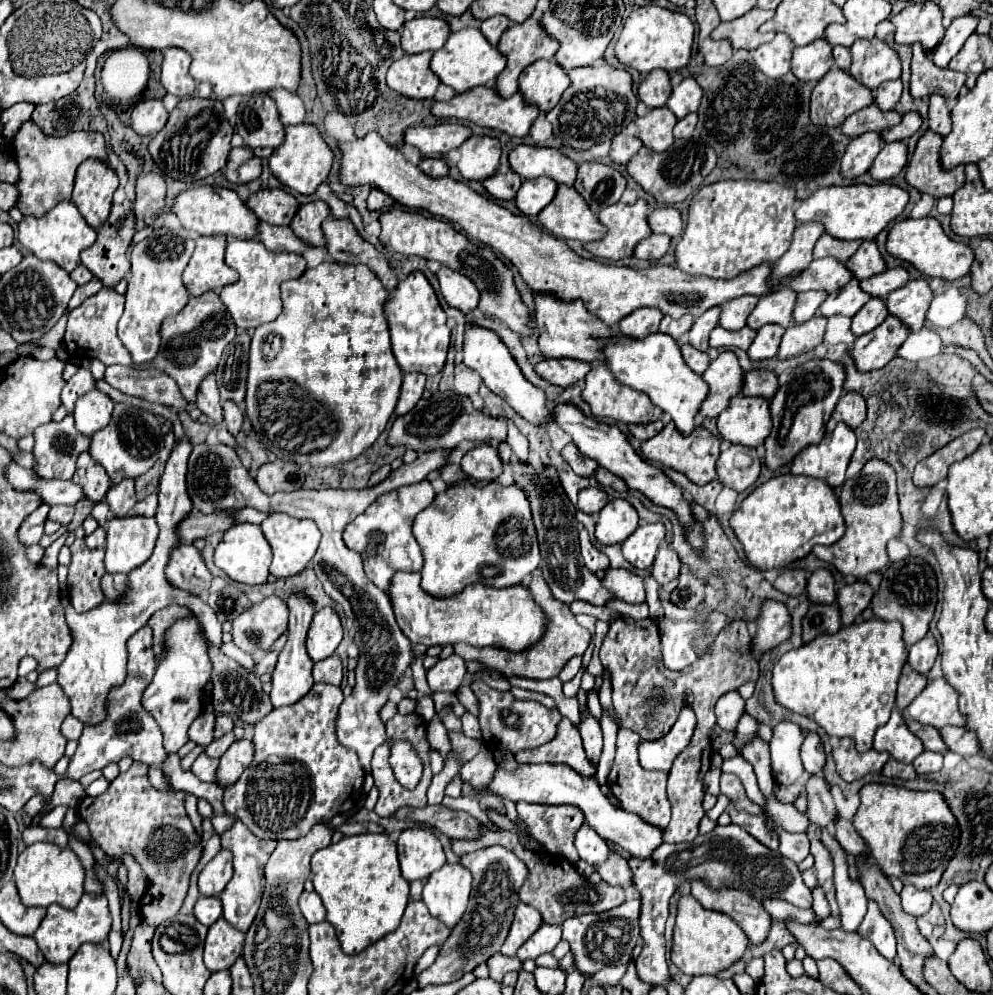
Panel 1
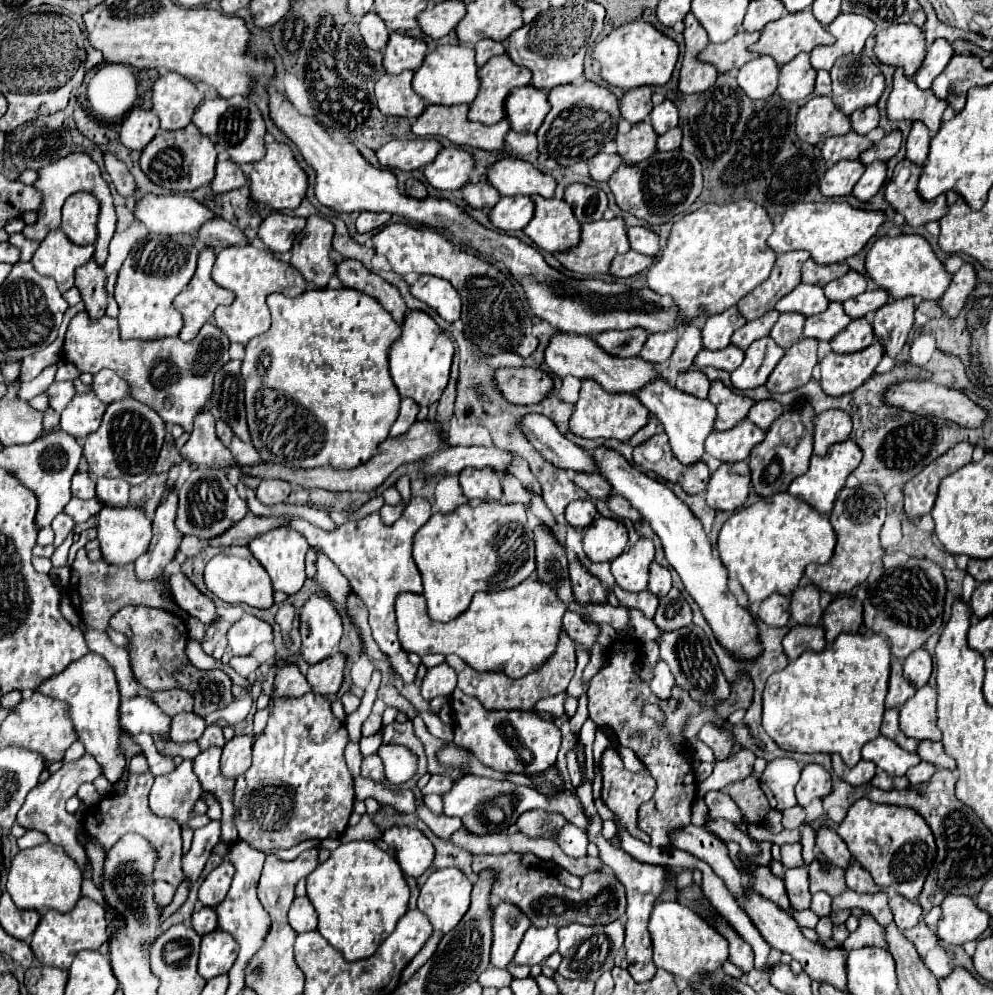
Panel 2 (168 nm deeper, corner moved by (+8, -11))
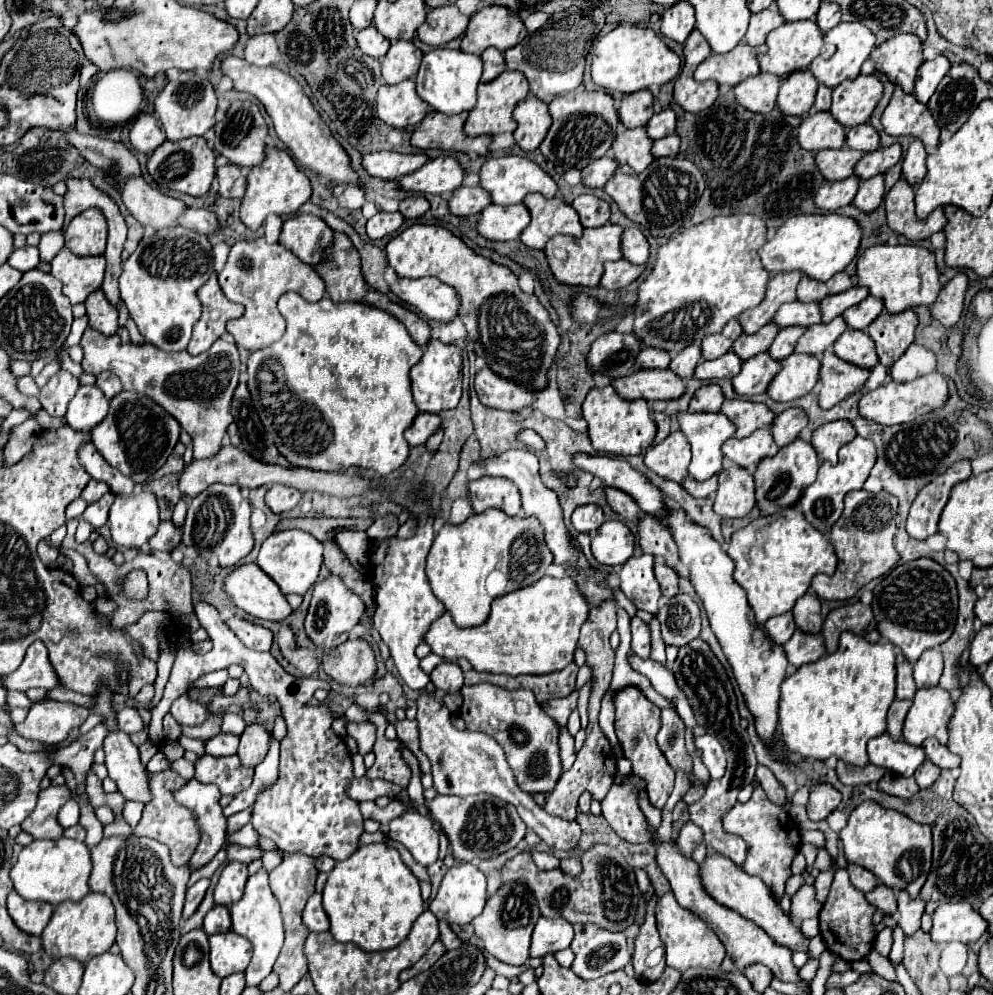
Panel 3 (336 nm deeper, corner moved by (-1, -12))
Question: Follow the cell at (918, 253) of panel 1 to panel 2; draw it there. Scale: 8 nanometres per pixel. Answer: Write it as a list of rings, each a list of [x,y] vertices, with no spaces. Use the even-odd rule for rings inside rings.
[[[901,234],[897,238],[877,238],[865,256],[865,272],[873,280],[875,288],[889,292],[893,300],[907,296],[919,296],[923,300],[937,300],[947,290],[951,274],[937,260],[931,244],[917,234]]]

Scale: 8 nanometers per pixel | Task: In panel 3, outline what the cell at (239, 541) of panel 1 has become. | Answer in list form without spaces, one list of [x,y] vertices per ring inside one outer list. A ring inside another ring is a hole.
[[[256,563],[234,567],[226,575],[222,589],[236,607],[258,619],[282,621],[292,613],[280,587]]]

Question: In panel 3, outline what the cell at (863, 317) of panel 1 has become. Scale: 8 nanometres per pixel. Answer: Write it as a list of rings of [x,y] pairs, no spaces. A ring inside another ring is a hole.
[[[846,329],[834,343],[834,353],[858,367],[872,369],[878,363],[874,341],[870,339],[870,335],[866,335],[866,331],[860,329]]]

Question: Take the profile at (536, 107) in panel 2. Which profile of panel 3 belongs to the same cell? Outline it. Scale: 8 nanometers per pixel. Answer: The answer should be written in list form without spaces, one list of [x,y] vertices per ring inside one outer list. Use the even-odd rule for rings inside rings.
[[[528,95],[524,101],[520,101],[514,109],[514,119],[518,123],[514,131],[516,143],[524,151],[534,151],[546,137],[550,129],[550,113],[548,105],[542,103],[540,99],[534,99],[534,95]]]

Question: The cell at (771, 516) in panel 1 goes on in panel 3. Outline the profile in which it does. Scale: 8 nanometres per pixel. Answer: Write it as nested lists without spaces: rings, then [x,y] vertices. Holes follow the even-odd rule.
[[[798,505],[786,507],[786,511],[780,511],[774,517],[766,515],[750,521],[732,535],[726,553],[736,563],[734,579],[740,587],[744,587],[748,603],[760,625],[774,615],[790,611],[794,603],[808,591],[810,579],[816,573],[832,575],[838,563],[828,535],[816,527],[810,527],[802,511],[798,511]]]

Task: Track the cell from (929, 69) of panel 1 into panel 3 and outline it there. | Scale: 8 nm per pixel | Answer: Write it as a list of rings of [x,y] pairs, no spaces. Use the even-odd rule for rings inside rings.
[[[900,87],[894,89],[894,95],[882,113],[882,125],[888,135],[920,137],[924,145],[934,147],[940,141],[940,127],[926,103],[918,103],[912,93],[904,93]]]

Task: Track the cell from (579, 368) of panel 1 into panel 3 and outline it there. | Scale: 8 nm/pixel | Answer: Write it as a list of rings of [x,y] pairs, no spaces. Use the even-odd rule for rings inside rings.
[[[484,367],[482,371],[476,373],[474,389],[484,405],[494,409],[506,409],[512,413],[532,405],[538,397],[538,391],[526,391],[522,383],[514,383],[512,379],[502,379],[490,367]]]

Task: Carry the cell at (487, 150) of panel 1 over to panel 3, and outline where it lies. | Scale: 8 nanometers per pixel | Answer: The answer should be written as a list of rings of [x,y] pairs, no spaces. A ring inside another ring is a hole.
[[[442,155],[430,159],[418,171],[402,177],[400,185],[408,191],[448,195],[454,193],[458,187],[462,187],[462,181],[464,181],[464,169],[460,161],[452,155]]]

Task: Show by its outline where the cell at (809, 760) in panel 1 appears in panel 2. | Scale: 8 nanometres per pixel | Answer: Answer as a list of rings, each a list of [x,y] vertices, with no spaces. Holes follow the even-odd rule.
[[[809,764],[809,766],[803,768],[801,780],[799,780],[797,788],[795,788],[797,804],[805,808],[805,806],[809,806],[809,802],[813,798],[825,798],[825,796],[829,796],[831,790],[833,790],[833,784],[831,784],[829,772],[823,766]]]

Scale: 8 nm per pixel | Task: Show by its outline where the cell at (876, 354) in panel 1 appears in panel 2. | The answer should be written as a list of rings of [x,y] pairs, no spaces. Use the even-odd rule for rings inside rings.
[[[873,342],[873,346],[857,354],[837,354],[829,352],[821,360],[821,388],[827,396],[841,396],[853,392],[863,382],[867,382],[883,358],[883,346]]]

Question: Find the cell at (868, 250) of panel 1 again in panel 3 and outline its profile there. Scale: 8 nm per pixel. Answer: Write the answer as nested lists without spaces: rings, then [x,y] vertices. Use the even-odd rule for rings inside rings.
[[[850,287],[838,295],[828,295],[826,299],[822,299],[822,323],[832,321],[834,317],[838,317],[840,313],[844,313],[848,307],[860,303],[862,299],[866,299],[870,293],[866,291],[866,287]]]

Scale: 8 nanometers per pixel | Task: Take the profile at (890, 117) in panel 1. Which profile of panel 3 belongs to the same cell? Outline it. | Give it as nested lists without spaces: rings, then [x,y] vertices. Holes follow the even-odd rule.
[[[850,147],[822,149],[816,153],[816,165],[828,181],[838,181],[850,177],[854,173],[854,165],[864,155],[864,151],[850,151]]]

